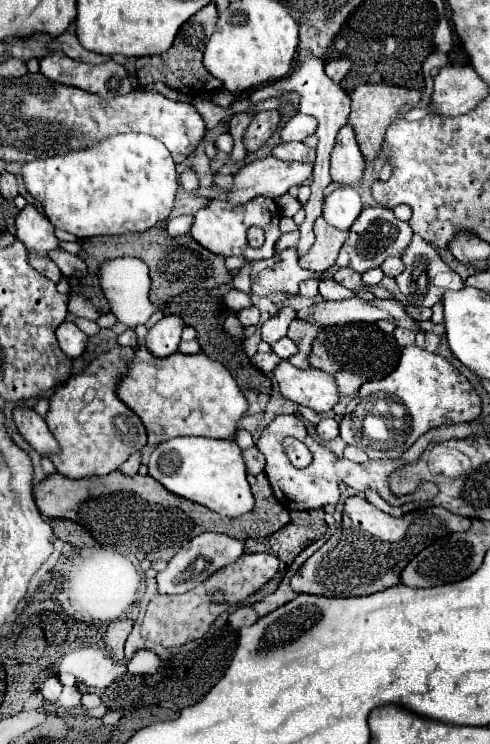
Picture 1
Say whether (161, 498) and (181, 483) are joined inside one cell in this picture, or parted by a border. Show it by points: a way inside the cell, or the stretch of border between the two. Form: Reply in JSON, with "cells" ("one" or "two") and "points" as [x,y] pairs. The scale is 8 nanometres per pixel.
{"cells":"two","points":[[149,474],[152,478],[159,481],[167,491],[175,493],[179,497],[184,497],[189,501],[194,501],[199,505],[204,505],[211,510]]}

